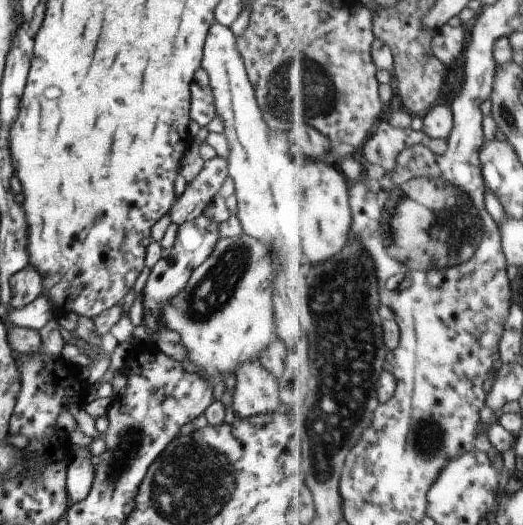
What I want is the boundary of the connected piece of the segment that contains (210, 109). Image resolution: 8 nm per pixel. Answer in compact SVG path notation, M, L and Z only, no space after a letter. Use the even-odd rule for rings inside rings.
M200 67L196 71L190 91L192 91L192 95L189 115L201 128L204 128L217 115L214 95L210 87L210 77L204 68Z

